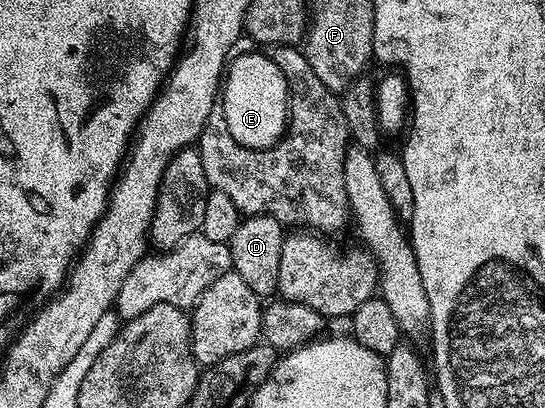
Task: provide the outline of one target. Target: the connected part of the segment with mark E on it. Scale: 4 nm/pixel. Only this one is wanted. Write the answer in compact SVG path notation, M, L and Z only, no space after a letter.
M258 52L239 54L227 65L220 94L225 133L247 151L271 148L285 135L289 116L287 79L271 55Z

